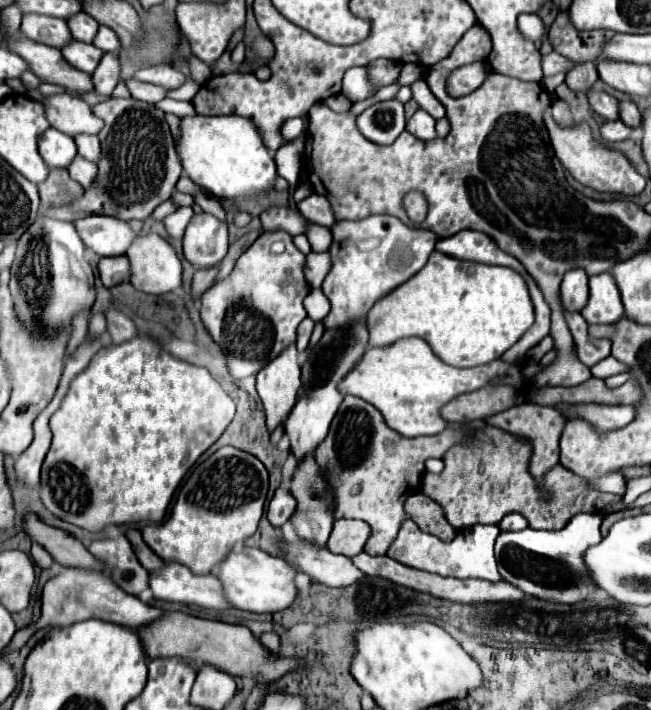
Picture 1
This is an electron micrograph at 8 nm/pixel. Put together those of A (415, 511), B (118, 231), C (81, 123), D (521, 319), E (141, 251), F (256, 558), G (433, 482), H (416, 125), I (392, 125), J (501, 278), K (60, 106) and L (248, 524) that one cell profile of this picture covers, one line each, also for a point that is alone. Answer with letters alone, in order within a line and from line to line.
A
B
C K
D J
E
F
G
H
I
L

